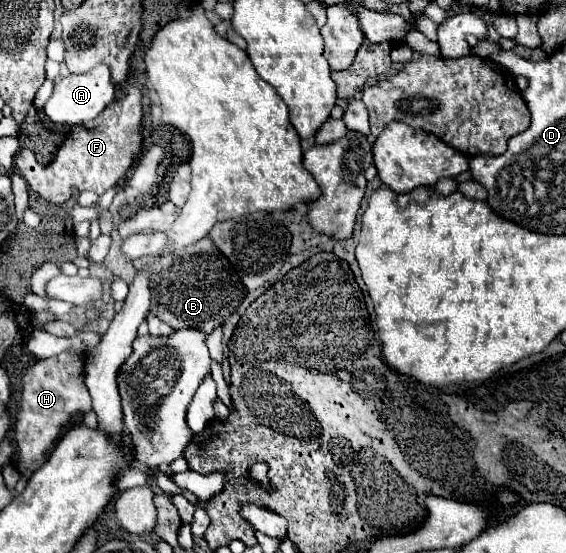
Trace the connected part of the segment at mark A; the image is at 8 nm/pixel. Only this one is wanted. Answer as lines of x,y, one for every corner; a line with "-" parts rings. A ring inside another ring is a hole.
100,64
92,68
88,74
68,74
60,78
54,84
54,92
44,106
44,112
54,124
72,126
72,124
82,124
96,118
112,100
114,100
114,86
110,82
110,70
108,66

